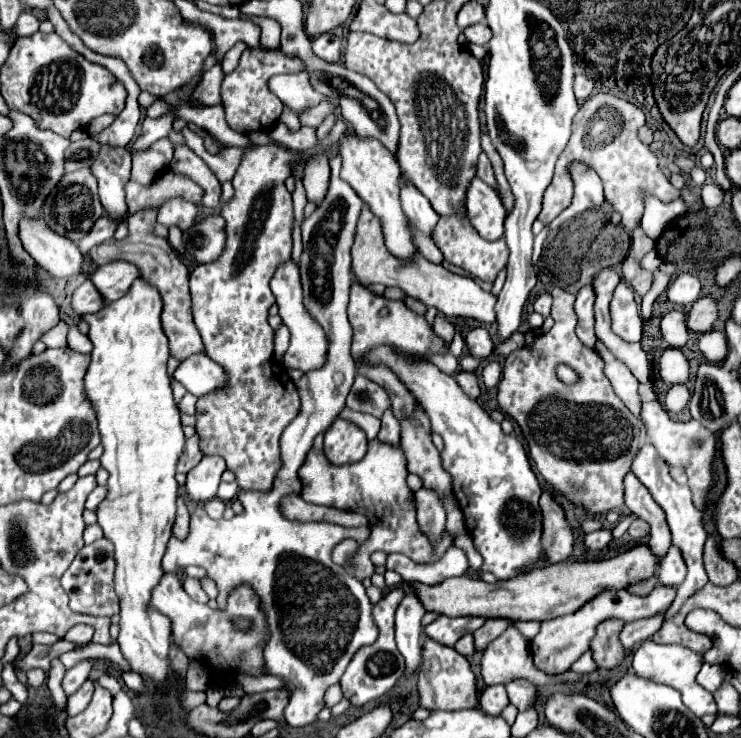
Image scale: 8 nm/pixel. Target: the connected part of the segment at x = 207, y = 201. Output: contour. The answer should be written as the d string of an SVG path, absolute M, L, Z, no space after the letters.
M176 146L174 160L170 166L174 168L174 172L184 172L186 176L192 176L192 180L196 180L196 184L200 184L204 188L202 206L206 206L206 208L220 206L220 182L218 182L218 178L188 146Z

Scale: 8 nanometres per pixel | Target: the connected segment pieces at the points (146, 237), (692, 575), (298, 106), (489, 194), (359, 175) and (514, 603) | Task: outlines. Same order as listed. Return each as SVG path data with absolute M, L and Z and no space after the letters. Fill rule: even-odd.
M142 212L140 216L132 216L128 220L128 238L124 240L108 240L108 260L104 260L100 254L98 254L98 246L92 248L92 252L88 252L88 256L92 258L92 262L96 264L104 264L104 262L112 262L112 260L126 260L126 262L132 262L140 268L140 272L144 274L144 278L154 284L160 294L162 294L162 300L164 300L164 312L162 312L162 328L170 340L170 354L176 358L176 360L186 360L188 356L192 354L200 354L204 352L204 344L200 340L200 334L198 334L198 328L194 326L194 320L192 320L192 300L190 300L190 288L188 288L188 278L190 278L190 270L188 266L182 262L182 258L176 254L176 250L170 246L170 242L166 238L160 238L160 236L154 236L152 230L154 230L154 224L156 224L156 216L152 216L152 212Z
M646 444L640 454L636 456L634 464L632 464L632 472L638 476L638 480L648 488L648 492L652 494L652 498L660 504L660 508L664 510L666 514L666 522L670 526L670 532L672 532L672 544L676 544L680 550L682 550L682 556L686 560L686 566L688 566L688 576L686 580L678 586L678 596L676 600L672 602L666 618L672 618L680 606L694 594L698 592L702 586L708 584L708 576L706 576L706 570L704 570L704 564L702 564L702 550L704 550L704 542L706 542L706 528L704 528L704 518L702 514L696 510L696 506L692 504L692 494L690 494L690 488L688 486L680 486L672 480L670 472L668 472L668 464L658 456L656 448L652 444Z
M300 72L300 74L278 74L274 76L270 82L272 92L276 92L276 96L290 106L294 112L300 112L308 106L316 106L321 102L330 102L336 107L339 101L332 96L324 96L320 92L316 92L310 84L310 74L308 72Z
M480 178L472 180L472 188L468 188L468 218L470 224L484 240L500 240L504 234L504 218L506 210L498 198L498 194L484 184Z
M354 134L344 136L338 154L342 156L342 178L356 190L362 202L382 222L386 248L400 260L412 260L418 254L418 248L412 242L412 232L408 230L408 218L400 206L400 166L396 158L378 140L360 140Z
M640 544L620 556L600 562L560 562L550 564L528 574L520 574L512 580L486 584L480 578L460 576L448 578L440 584L426 586L420 582L410 582L410 588L428 612L444 616L482 616L482 618L506 618L518 620L552 620L556 616L572 614L576 608L584 606L596 592L604 588L626 588L630 582L650 578L656 570L656 556L646 544Z

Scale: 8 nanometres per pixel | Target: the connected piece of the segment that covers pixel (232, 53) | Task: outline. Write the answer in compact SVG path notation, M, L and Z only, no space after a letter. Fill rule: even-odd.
M237 42L226 54L224 54L224 72L230 74L236 66L238 66L238 60L242 56L242 52L246 50L247 45L244 42Z

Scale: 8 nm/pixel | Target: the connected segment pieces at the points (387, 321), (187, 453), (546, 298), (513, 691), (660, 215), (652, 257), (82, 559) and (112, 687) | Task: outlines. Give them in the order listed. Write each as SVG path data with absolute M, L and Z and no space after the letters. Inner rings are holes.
M352 284L350 288L350 304L348 304L348 320L354 328L354 340L352 340L352 358L358 362L362 356L366 356L376 346L392 346L404 356L418 356L418 358L430 358L430 354L448 354L448 346L432 326L426 322L424 316L412 312L402 300L388 300L384 296L372 294L368 288L360 284ZM388 308L388 314L382 316L380 310Z
M194 434L192 438L186 440L186 448L184 448L184 452L180 456L180 462L178 462L178 472L190 472L200 462L202 450L200 450L198 442L200 442L198 434Z
M542 294L542 296L533 303L534 311L541 314L544 318L550 316L551 306L552 296L550 296L550 294Z
M524 678L512 680L510 684L506 684L506 692L508 692L510 704L514 704L520 712L532 708L536 704L536 698L538 698L538 688Z
M644 192L642 200L644 200L644 215L641 220L641 227L644 233L654 240L662 234L662 230L672 220L676 220L678 216L682 216L686 212L686 204L684 204L684 200L680 196L676 200L664 204L656 196Z
M653 249L649 253L647 253L642 261L641 266L650 272L653 272L654 270L658 269L659 266L662 264L663 260L658 255L657 251Z
M100 538L94 544L84 546L62 576L62 588L70 596L70 608L74 612L84 612L84 614L94 614L94 616L118 614L120 598L114 590L114 568L116 568L114 546L108 538Z
M104 674L102 678L100 678L100 686L104 688L104 690L108 690L112 696L114 694L118 694L122 688L120 688L120 682L118 682L118 678L116 676L112 676L112 674Z

